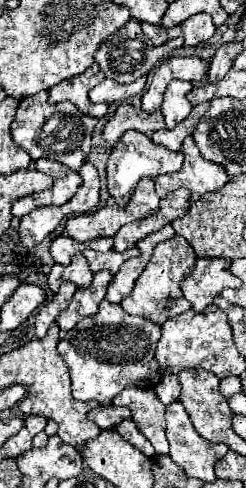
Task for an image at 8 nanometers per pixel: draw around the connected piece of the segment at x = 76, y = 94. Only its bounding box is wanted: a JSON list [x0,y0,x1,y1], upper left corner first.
[48,64,108,118]

